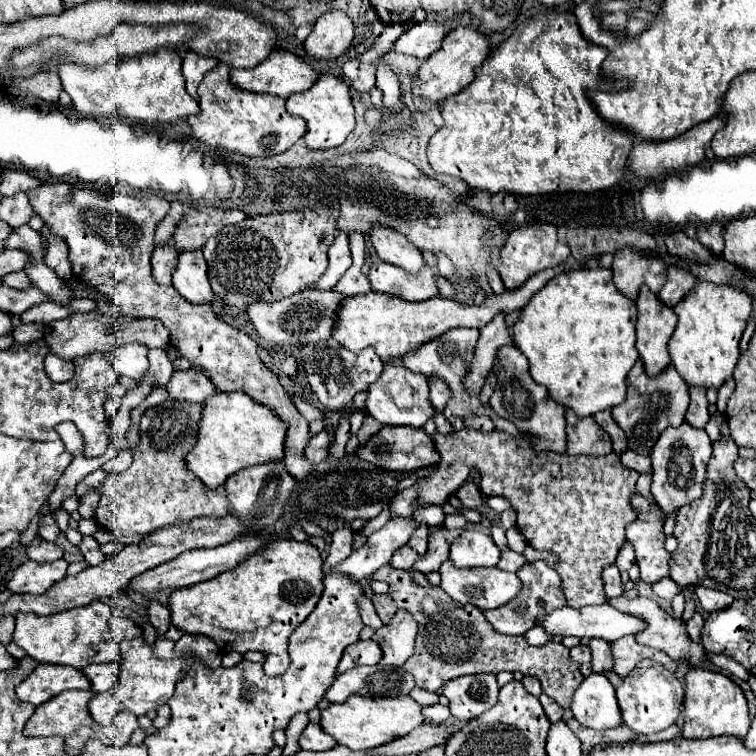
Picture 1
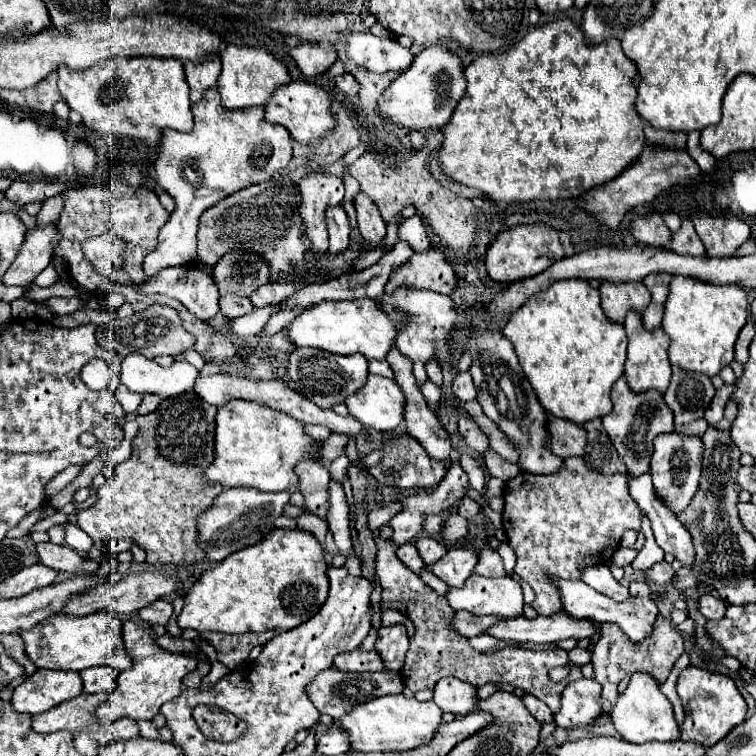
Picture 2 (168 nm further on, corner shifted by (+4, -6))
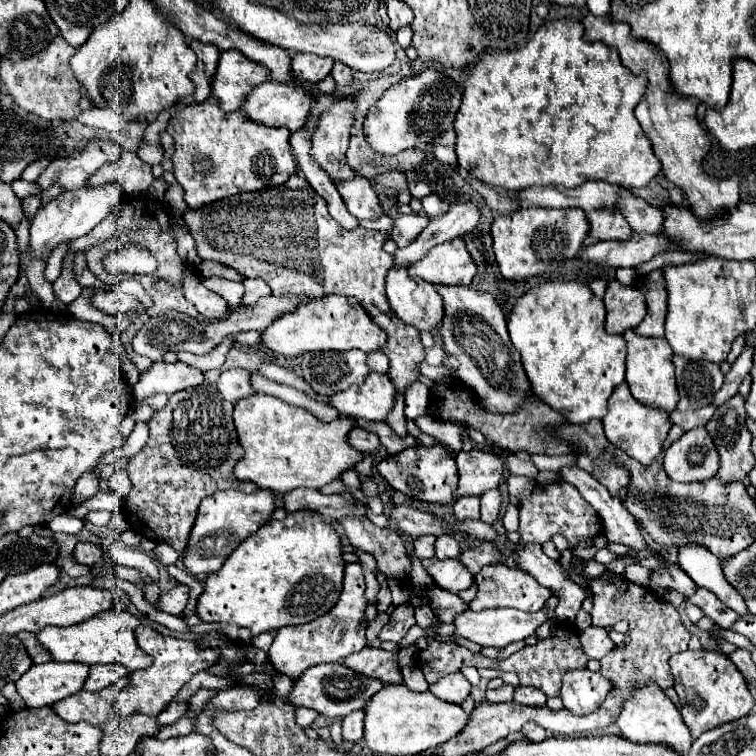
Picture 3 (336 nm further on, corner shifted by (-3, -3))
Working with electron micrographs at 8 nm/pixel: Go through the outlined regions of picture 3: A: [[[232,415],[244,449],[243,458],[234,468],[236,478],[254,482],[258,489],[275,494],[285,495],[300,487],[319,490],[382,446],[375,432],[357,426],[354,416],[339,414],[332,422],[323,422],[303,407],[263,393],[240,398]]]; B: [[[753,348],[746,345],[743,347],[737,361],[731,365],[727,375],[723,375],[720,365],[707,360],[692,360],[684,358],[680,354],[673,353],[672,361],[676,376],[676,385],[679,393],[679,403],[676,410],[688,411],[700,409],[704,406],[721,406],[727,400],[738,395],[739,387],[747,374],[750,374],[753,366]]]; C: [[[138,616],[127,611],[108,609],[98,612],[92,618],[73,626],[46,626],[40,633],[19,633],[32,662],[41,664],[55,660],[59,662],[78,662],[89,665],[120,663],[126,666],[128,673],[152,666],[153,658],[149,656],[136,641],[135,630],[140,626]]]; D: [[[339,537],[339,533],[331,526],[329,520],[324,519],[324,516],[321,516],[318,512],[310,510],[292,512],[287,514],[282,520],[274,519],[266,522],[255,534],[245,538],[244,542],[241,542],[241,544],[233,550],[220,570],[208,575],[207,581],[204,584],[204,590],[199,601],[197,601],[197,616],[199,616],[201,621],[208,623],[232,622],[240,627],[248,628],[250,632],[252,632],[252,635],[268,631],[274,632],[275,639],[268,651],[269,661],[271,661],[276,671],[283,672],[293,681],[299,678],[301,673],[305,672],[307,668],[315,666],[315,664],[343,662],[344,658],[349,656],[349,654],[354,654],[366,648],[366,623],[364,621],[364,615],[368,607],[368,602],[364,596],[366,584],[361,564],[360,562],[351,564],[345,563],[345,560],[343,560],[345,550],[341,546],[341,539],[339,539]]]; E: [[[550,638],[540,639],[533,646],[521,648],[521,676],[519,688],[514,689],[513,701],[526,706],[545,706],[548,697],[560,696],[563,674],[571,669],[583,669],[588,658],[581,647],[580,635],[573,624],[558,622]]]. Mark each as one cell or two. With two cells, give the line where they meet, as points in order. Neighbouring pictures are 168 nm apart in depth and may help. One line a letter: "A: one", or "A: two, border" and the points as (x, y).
A: two, border (356, 426), (349, 432), (347, 440), (365, 454)
B: two, border (724, 375), (723, 383), (712, 396), (711, 404)
C: two, border (36, 634), (36, 639), (53, 659)
D: two, border (346, 564), (338, 599), (324, 614), (304, 624), (281, 626), (274, 632)
E: two, border (520, 686), (533, 685), (547, 697)

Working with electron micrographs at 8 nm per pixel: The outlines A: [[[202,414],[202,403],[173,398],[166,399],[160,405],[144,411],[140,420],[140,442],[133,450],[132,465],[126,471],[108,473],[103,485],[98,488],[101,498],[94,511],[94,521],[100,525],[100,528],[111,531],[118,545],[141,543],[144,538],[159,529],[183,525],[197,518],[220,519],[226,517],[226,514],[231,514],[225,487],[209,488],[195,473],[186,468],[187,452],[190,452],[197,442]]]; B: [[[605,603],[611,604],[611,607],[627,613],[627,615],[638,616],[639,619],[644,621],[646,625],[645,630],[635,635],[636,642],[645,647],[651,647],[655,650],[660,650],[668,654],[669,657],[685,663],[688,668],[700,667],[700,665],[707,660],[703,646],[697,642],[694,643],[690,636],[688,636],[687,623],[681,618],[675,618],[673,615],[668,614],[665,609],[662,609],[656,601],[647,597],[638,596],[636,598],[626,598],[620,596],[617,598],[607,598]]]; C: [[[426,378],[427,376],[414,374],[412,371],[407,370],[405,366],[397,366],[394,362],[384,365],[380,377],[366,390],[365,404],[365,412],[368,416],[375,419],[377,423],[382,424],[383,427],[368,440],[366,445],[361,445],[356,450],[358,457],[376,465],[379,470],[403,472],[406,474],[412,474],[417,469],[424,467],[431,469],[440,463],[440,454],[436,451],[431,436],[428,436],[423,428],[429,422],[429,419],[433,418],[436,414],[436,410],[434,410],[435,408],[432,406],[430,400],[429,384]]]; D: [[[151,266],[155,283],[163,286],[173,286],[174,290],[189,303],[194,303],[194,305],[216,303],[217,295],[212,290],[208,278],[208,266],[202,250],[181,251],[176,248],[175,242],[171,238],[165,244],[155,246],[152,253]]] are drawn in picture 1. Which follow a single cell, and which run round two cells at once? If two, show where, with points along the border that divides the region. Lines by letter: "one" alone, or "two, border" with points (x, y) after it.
A: one
B: one
C: two, border (383, 426), (407, 425), (413, 426), (416, 429), (422, 428)
D: two, border (181, 251), (171, 275), (171, 285)

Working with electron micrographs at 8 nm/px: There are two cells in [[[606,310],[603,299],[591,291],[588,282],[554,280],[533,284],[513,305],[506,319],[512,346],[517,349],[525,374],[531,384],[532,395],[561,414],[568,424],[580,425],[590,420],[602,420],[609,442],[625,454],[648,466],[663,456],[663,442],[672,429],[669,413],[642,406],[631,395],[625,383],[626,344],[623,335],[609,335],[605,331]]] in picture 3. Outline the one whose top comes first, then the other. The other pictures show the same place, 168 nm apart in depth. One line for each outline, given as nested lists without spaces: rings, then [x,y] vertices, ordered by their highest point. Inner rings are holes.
[[[554,280],[550,282],[545,281],[540,284],[533,284],[533,287],[515,302],[515,305],[513,305],[511,310],[511,315],[506,319],[512,346],[517,349],[517,352],[519,352],[521,356],[525,374],[527,374],[527,379],[529,379],[531,384],[532,395],[536,396],[536,398],[540,398],[541,401],[545,402],[550,408],[553,408],[558,414],[561,414],[561,417],[568,424],[580,425],[594,419],[602,420],[607,414],[607,405],[611,393],[615,391],[617,386],[620,386],[622,382],[625,381],[627,355],[625,339],[623,339],[623,335],[609,335],[604,328],[605,320],[606,310],[603,299],[601,300],[595,293],[593,293],[593,291],[591,291],[588,282],[584,283],[584,281],[580,280],[571,282]]]
[[[625,381],[611,393],[607,414],[603,417],[602,423],[604,434],[609,442],[646,467],[653,460],[663,456],[663,442],[667,438],[669,429],[672,429],[669,413],[649,408],[649,406],[642,406],[633,398]]]

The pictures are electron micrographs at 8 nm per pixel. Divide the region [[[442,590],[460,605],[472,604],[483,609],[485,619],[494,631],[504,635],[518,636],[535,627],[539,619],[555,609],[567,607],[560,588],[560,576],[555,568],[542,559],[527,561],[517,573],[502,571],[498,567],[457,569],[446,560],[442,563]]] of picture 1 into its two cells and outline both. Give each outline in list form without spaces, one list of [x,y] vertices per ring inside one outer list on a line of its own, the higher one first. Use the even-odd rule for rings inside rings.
[[[542,559],[527,561],[525,566],[517,571],[516,576],[521,580],[522,589],[514,599],[511,599],[497,609],[483,610],[485,619],[490,623],[494,631],[504,635],[518,636],[535,627],[539,619],[551,613],[555,609],[567,607],[567,601],[560,588],[560,576],[555,568],[548,566],[548,562]]]
[[[446,560],[442,563],[439,573],[441,575],[442,590],[460,605],[472,604],[483,610],[497,609],[511,599],[514,599],[522,589],[521,580],[516,573],[502,571],[498,567],[457,569]]]

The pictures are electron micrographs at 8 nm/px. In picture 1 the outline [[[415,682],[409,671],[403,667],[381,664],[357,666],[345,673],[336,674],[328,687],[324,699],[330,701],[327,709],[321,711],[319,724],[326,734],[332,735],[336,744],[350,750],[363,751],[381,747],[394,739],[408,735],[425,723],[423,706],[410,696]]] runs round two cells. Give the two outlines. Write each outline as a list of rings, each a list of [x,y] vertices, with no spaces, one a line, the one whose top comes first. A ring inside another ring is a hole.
[[[381,664],[357,666],[345,673],[336,674],[323,698],[331,704],[342,704],[351,695],[397,697],[410,694],[414,688],[412,675],[403,667]]]
[[[351,695],[344,703],[330,704],[321,711],[319,724],[326,734],[332,735],[336,744],[349,747],[350,750],[363,751],[381,747],[394,739],[408,735],[425,723],[422,714],[423,706],[408,695],[397,697],[365,697]]]

